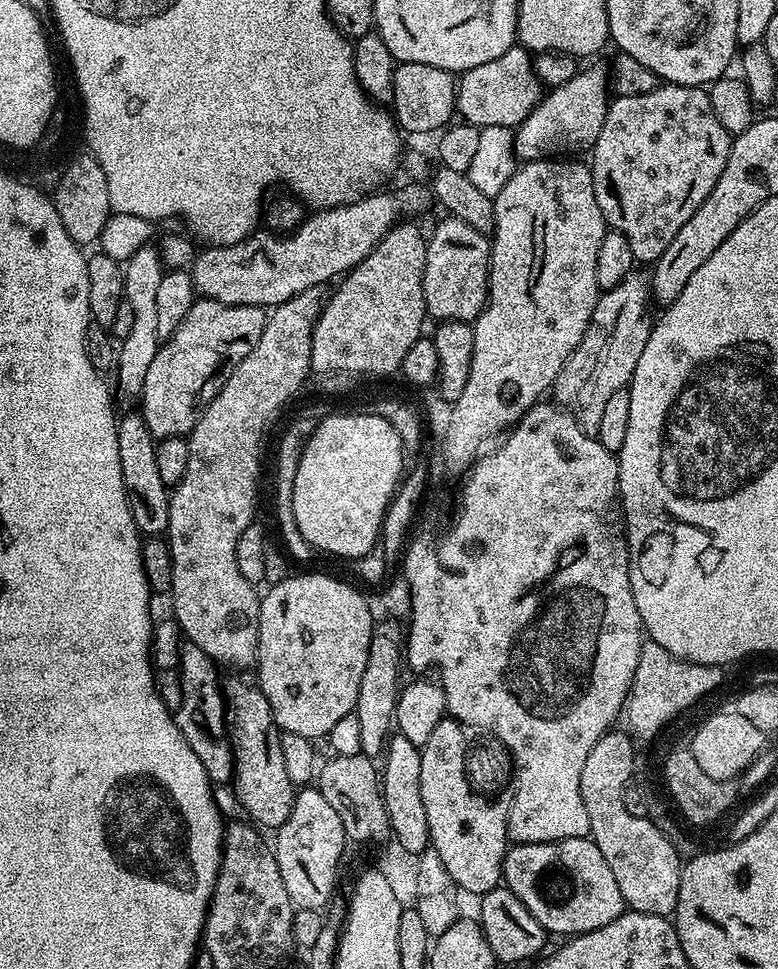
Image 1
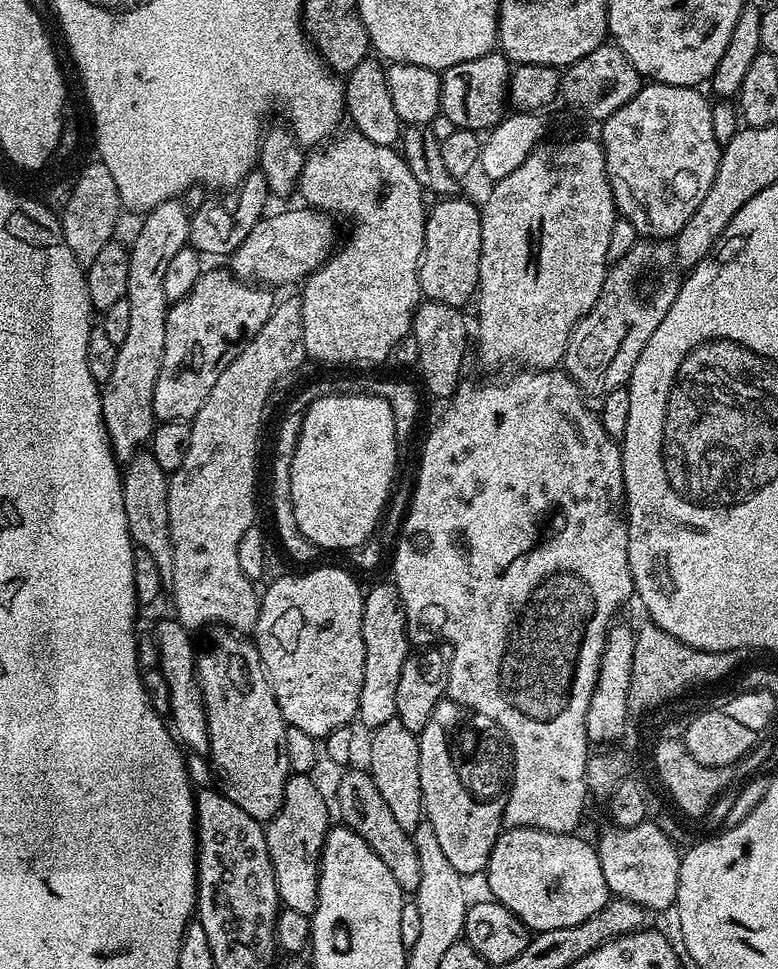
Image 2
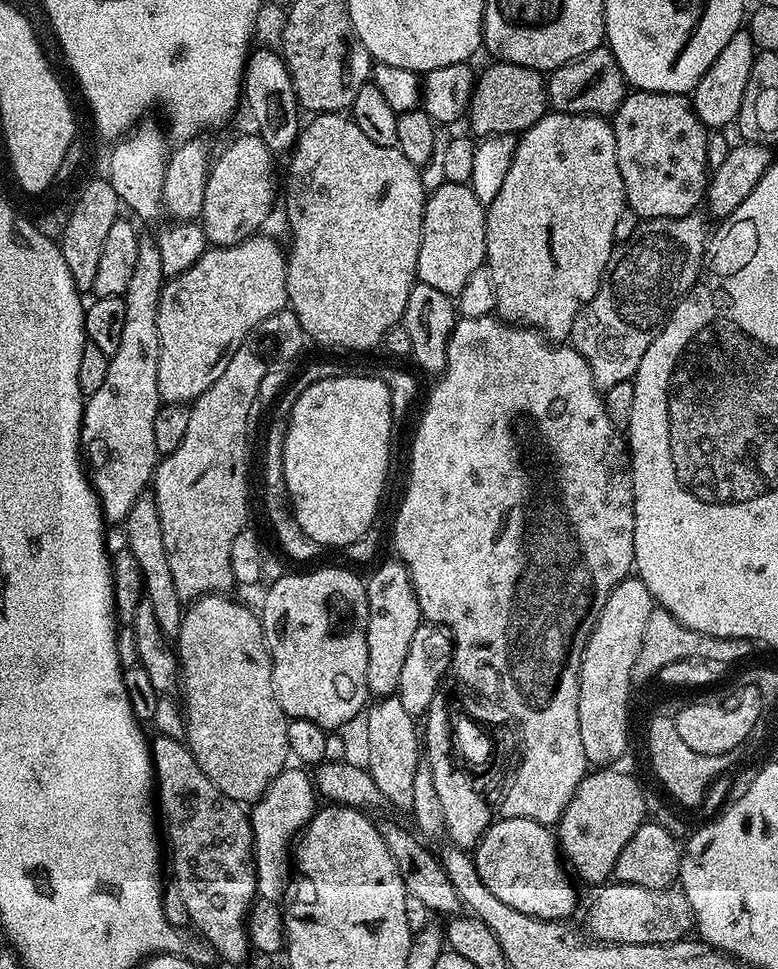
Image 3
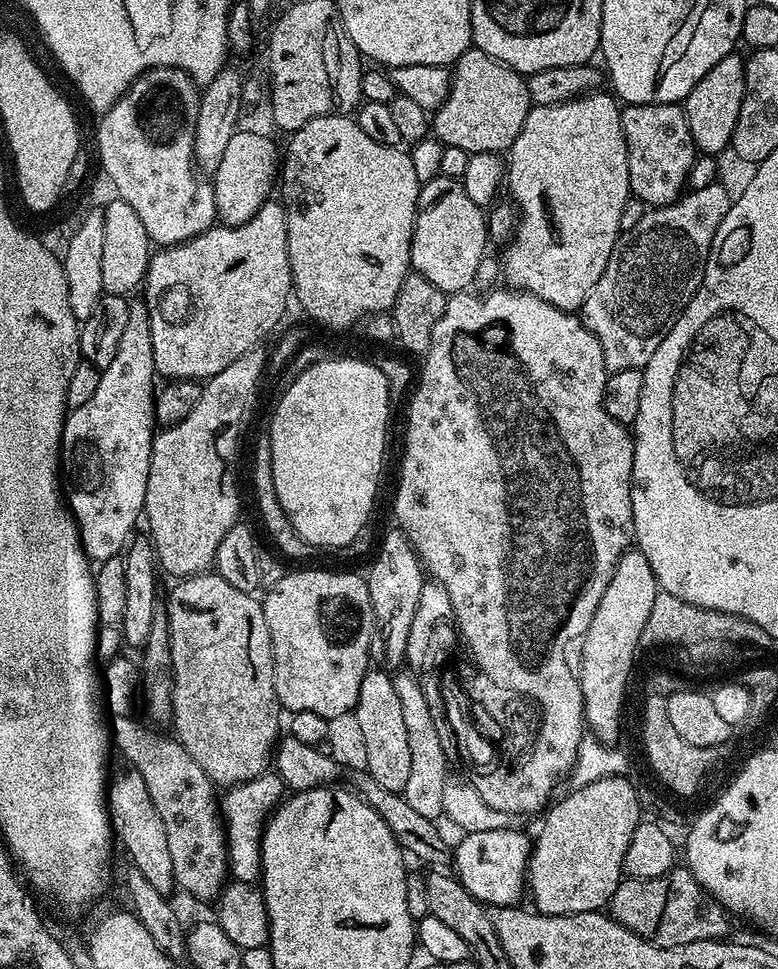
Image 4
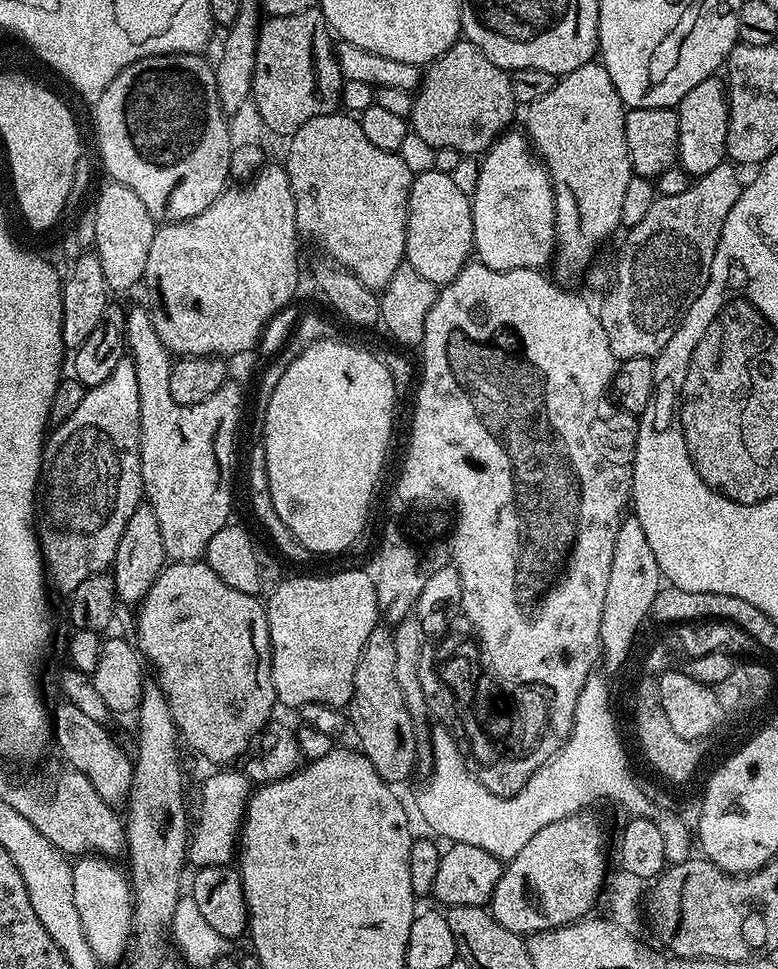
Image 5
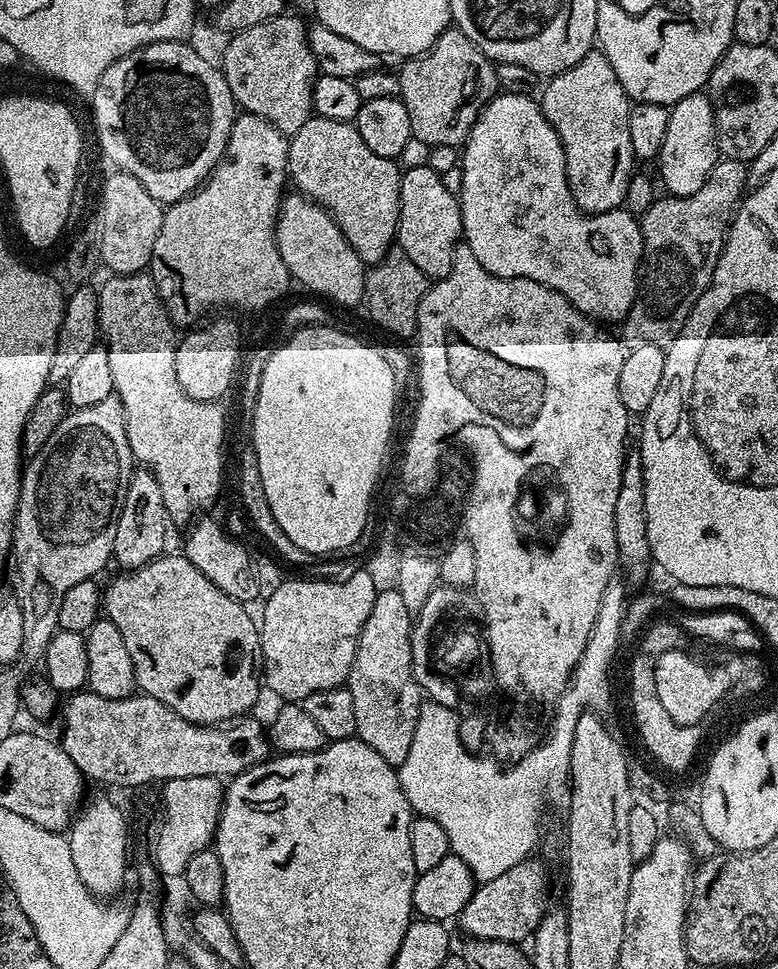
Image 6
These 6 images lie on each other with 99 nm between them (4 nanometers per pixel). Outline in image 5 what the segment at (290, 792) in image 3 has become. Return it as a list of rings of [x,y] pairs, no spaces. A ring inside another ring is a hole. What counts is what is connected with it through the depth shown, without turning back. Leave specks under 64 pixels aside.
[[[216,770],[200,784],[200,801],[194,804],[194,819],[190,824],[190,839],[186,860],[193,869],[205,868],[211,864],[231,865],[238,852],[240,827],[244,824],[244,810],[248,798],[254,791],[253,781],[243,771]]]

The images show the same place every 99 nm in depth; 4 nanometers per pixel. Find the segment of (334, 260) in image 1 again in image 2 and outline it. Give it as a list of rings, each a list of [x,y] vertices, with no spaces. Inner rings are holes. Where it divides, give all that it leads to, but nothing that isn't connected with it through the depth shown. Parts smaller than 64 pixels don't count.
[[[307,206],[292,208],[289,212],[276,212],[273,216],[264,214],[245,240],[230,255],[230,271],[233,276],[249,284],[273,286],[272,284],[296,284],[307,280],[314,270],[325,264],[337,247],[336,224],[331,215]]]

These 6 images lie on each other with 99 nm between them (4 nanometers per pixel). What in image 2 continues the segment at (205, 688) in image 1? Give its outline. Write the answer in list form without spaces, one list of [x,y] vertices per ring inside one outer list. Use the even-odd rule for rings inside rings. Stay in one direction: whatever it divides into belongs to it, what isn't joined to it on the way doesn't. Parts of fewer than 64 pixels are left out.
[[[169,618],[156,624],[156,656],[162,678],[166,678],[166,686],[170,690],[170,724],[178,737],[179,743],[189,753],[207,753],[208,723],[204,709],[204,695],[196,677],[196,658],[198,644],[192,641],[193,633],[183,628],[179,620]],[[176,727],[176,728],[175,728]],[[180,735],[180,736],[179,736]],[[188,748],[189,749],[188,749]]]

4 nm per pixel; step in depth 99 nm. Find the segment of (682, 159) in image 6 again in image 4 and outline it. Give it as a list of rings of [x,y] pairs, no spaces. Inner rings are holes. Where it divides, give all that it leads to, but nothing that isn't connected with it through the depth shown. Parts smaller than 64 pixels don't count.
[[[733,54],[722,58],[718,66],[710,66],[706,78],[690,90],[690,94],[682,102],[682,107],[690,134],[694,138],[697,149],[704,154],[720,154],[732,142],[734,126],[738,126],[738,110],[742,110],[742,94],[744,93],[744,61],[745,57]]]

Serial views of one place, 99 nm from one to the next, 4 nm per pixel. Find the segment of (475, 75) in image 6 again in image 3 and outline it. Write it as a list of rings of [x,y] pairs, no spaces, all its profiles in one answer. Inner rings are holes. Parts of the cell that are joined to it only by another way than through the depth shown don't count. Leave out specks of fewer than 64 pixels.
[[[492,62],[492,65],[476,77],[476,86],[472,90],[472,101],[468,103],[466,121],[476,138],[486,136],[510,136],[523,134],[534,122],[543,118],[549,111],[545,77],[535,68]]]

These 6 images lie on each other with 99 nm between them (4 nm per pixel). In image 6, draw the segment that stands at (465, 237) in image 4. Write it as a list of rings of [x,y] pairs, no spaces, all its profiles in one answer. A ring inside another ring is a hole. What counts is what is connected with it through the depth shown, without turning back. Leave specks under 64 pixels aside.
[[[420,162],[400,174],[400,217],[395,243],[422,270],[429,281],[446,278],[454,266],[454,254],[464,234],[457,193],[446,190],[441,173]]]

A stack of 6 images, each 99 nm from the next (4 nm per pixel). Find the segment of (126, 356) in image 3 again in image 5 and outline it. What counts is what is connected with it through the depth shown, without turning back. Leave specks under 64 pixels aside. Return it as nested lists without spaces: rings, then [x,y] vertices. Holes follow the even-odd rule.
[[[131,359],[114,366],[114,374],[98,386],[87,389],[82,403],[66,422],[55,425],[44,442],[44,458],[40,461],[38,507],[34,517],[36,539],[44,554],[44,567],[51,587],[70,594],[78,582],[86,582],[99,572],[108,572],[118,550],[118,538],[130,522],[130,514],[145,499],[140,465],[140,403],[138,374]]]

